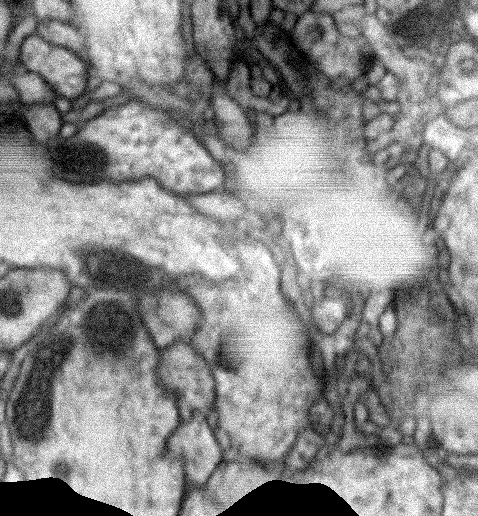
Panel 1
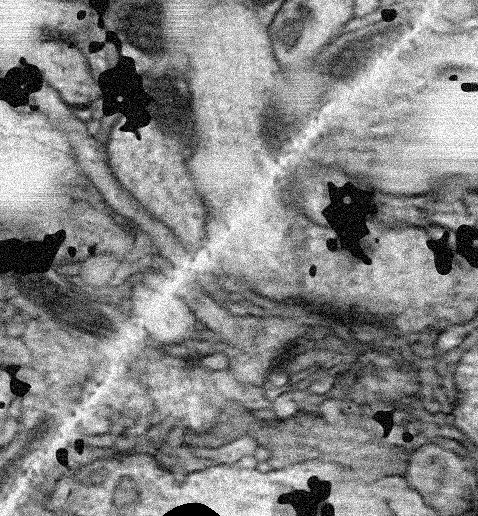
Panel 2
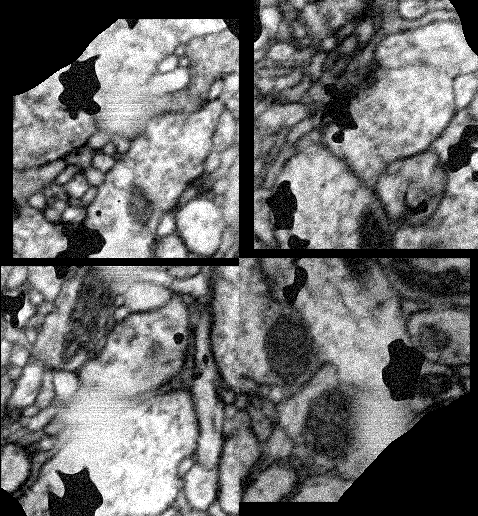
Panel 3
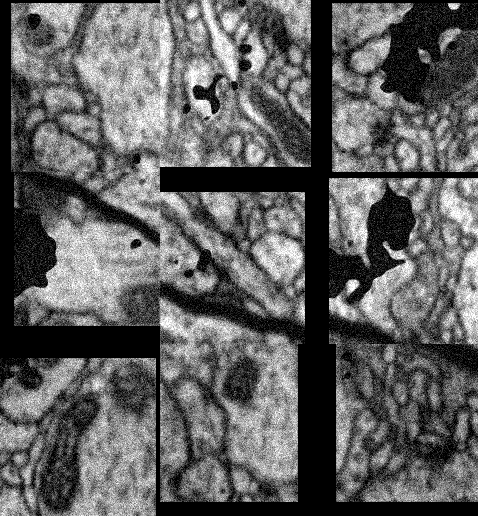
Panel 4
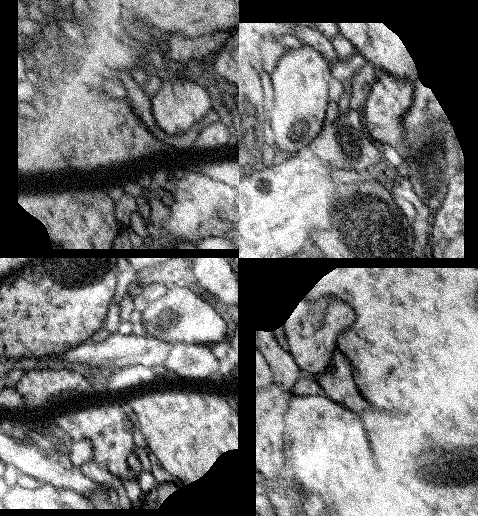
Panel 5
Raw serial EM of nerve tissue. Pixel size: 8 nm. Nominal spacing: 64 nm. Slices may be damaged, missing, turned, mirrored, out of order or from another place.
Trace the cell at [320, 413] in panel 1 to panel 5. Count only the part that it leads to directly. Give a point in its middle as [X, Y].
[262, 441]

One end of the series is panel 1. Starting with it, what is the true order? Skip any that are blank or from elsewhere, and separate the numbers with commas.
1, 4, 2, 3, 5

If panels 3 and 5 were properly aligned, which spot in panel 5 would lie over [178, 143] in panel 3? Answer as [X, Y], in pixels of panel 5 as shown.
[97, 133]

